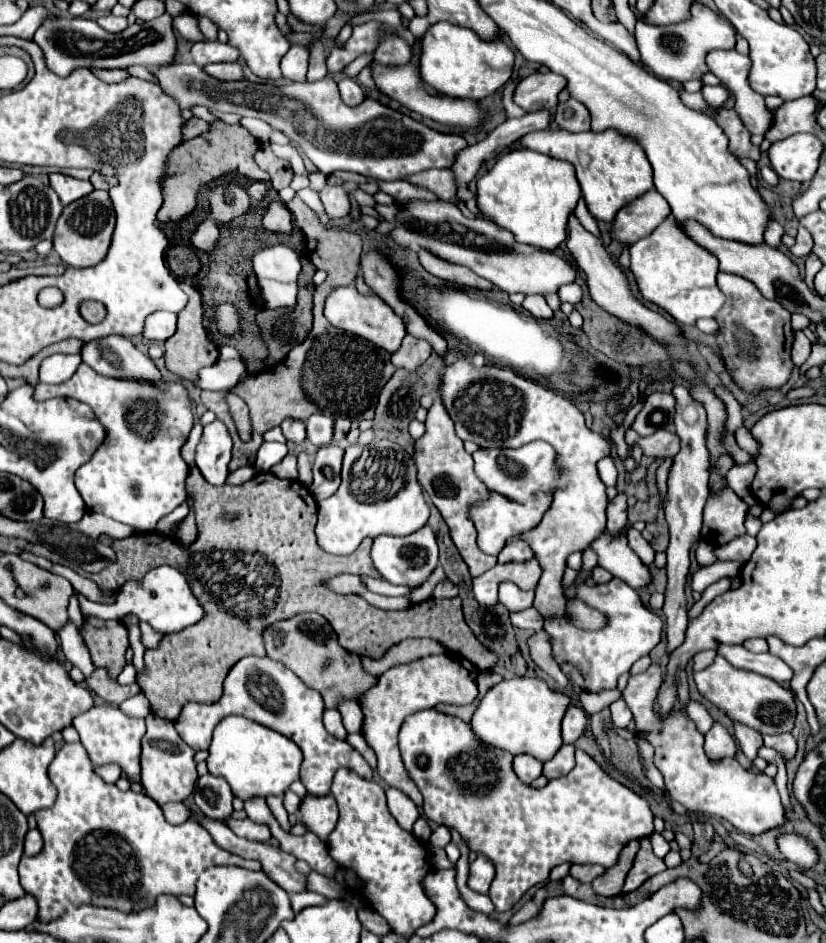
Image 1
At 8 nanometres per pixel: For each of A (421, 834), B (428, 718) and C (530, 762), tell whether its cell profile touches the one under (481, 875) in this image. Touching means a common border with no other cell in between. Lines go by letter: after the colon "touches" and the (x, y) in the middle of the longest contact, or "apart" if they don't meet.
A: apart
B: touches (494, 868)
C: apart

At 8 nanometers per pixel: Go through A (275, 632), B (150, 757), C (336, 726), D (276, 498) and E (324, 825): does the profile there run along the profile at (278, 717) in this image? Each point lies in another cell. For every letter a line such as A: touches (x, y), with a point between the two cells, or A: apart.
A: touches (299, 678)
B: touches (182, 738)
C: touches (328, 730)
D: touches (222, 685)
E: touches (318, 796)

